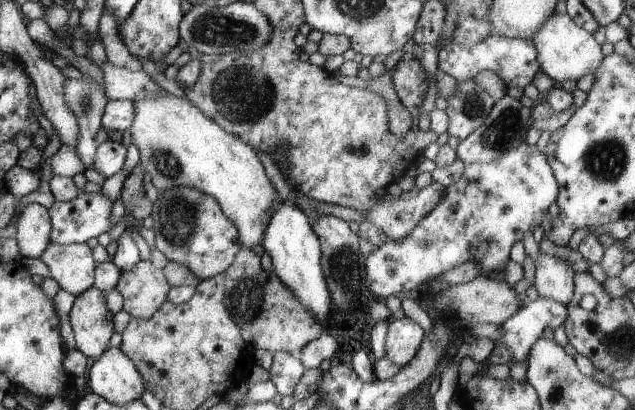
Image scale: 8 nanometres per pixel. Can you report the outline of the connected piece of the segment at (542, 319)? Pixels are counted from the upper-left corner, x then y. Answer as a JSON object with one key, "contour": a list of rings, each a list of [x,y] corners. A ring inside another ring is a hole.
{"contour":[[[539,295],[501,325],[502,337],[496,343],[501,341],[510,349],[512,362],[522,361],[546,329],[555,330],[567,317],[567,304]]]}

